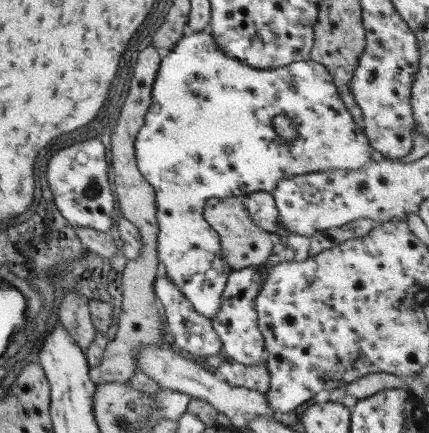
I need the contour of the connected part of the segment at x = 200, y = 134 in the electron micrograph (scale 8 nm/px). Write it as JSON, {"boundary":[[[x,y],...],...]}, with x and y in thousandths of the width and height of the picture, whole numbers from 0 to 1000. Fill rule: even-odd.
{"boundary":[[[485,69],[455,72],[443,83],[427,83],[417,97],[389,122],[380,122],[373,134],[373,155],[354,203],[352,240],[338,266],[338,282],[319,316],[315,316],[315,360],[319,383],[338,416],[361,434],[361,476],[366,480],[364,503],[371,517],[371,538],[366,538],[366,596],[368,607],[380,610],[387,624],[387,637],[403,647],[403,656],[434,684],[434,691],[450,704],[450,714],[471,730],[487,737],[506,732],[515,714],[515,684],[529,656],[529,642],[541,619],[524,605],[520,580],[515,580],[513,545],[503,531],[473,499],[478,464],[497,455],[538,455],[543,450],[576,450],[599,441],[634,441],[646,420],[664,406],[692,406],[720,397],[748,397],[753,393],[841,393],[865,367],[865,335],[853,305],[839,293],[839,286],[825,279],[821,263],[811,256],[800,236],[786,201],[779,192],[779,178],[762,162],[762,155],[734,143],[732,139],[706,139],[688,143],[662,155],[639,159],[601,159],[583,155],[578,148],[524,127],[520,115],[506,106],[506,95],[497,92],[497,81]],[[646,266],[664,266],[692,296],[692,316],[678,330],[664,330],[641,293],[636,293],[636,273]]]}

